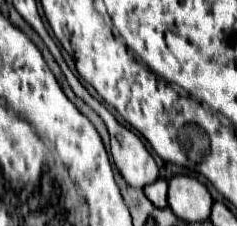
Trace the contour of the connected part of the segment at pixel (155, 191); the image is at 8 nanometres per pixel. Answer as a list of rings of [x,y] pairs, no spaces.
[[[159,179],[151,185],[147,185],[143,191],[145,191],[145,197],[149,197],[149,201],[153,205],[157,205],[161,209],[167,207],[167,181],[165,179]]]

